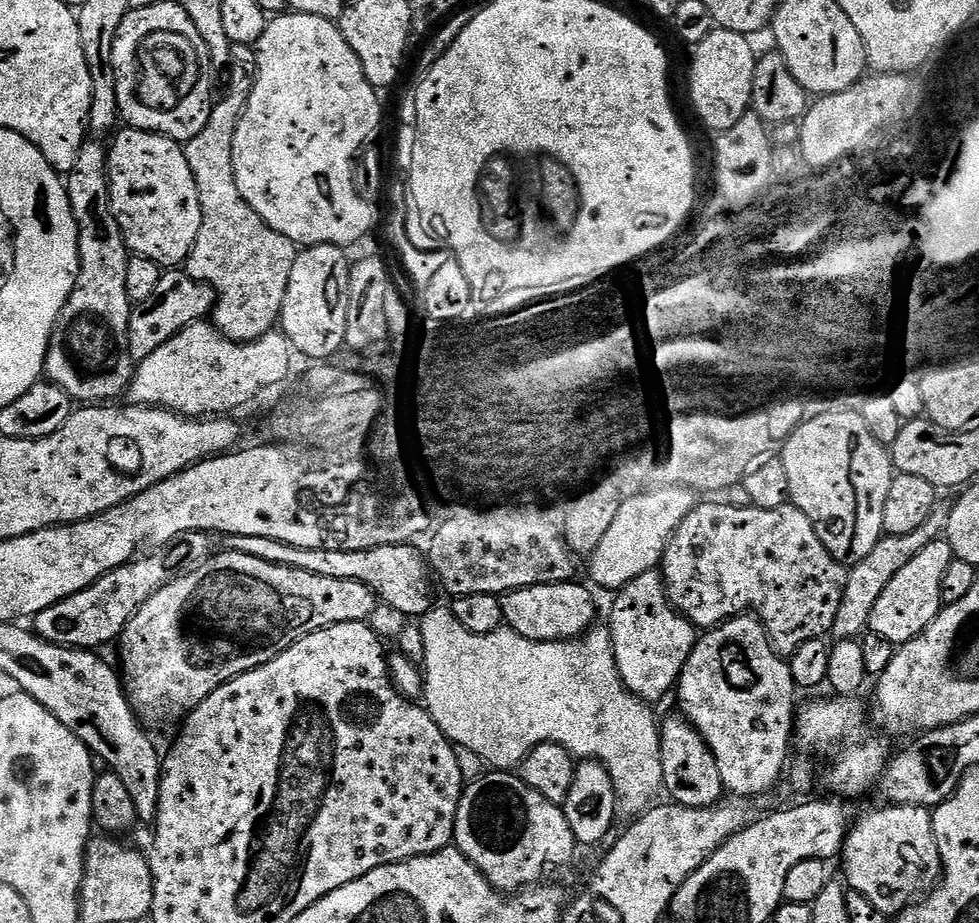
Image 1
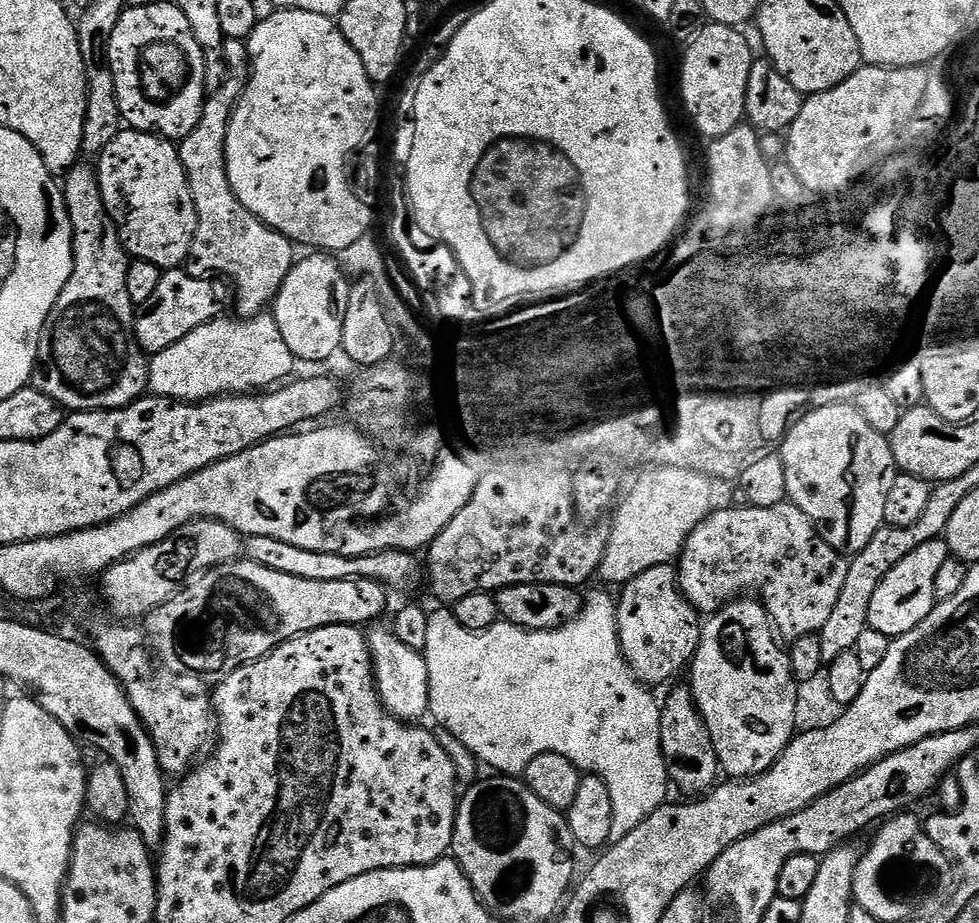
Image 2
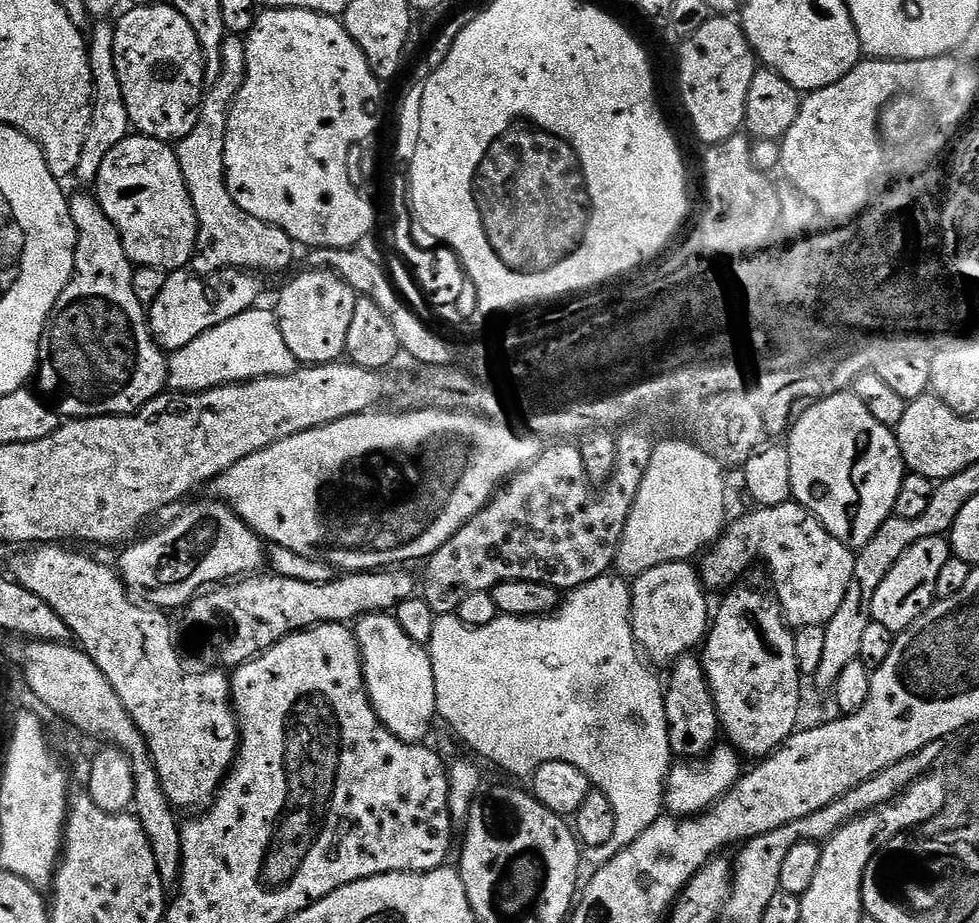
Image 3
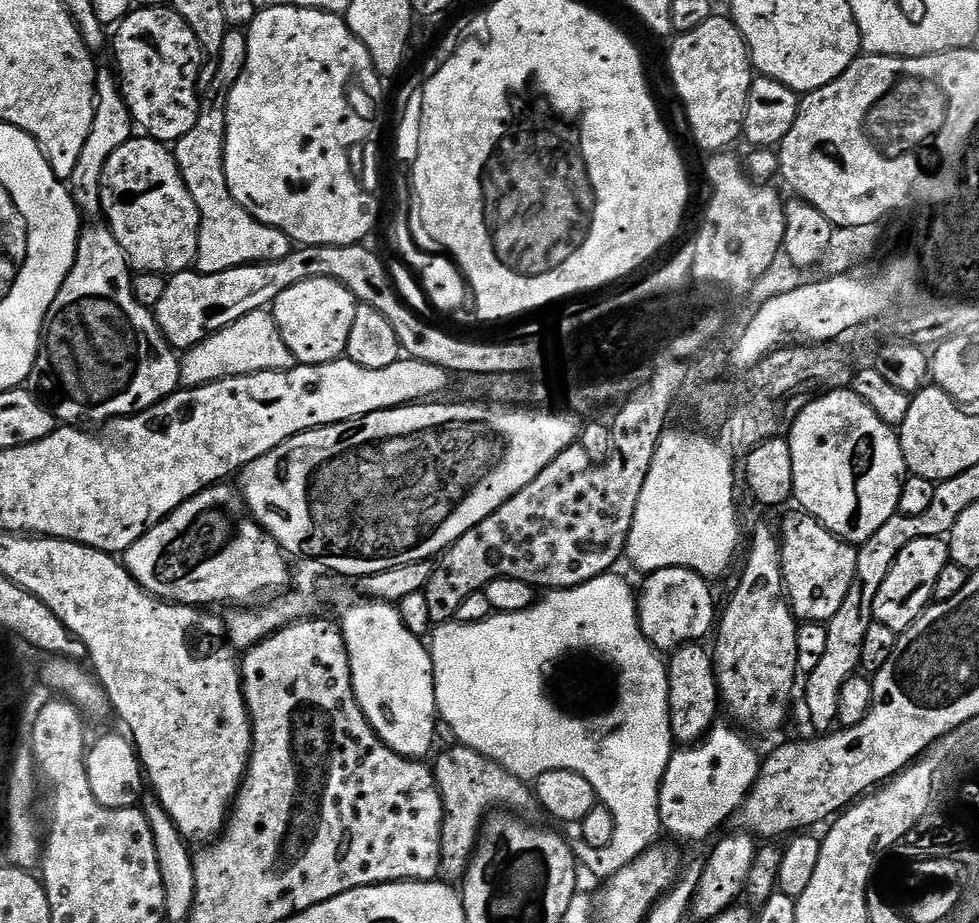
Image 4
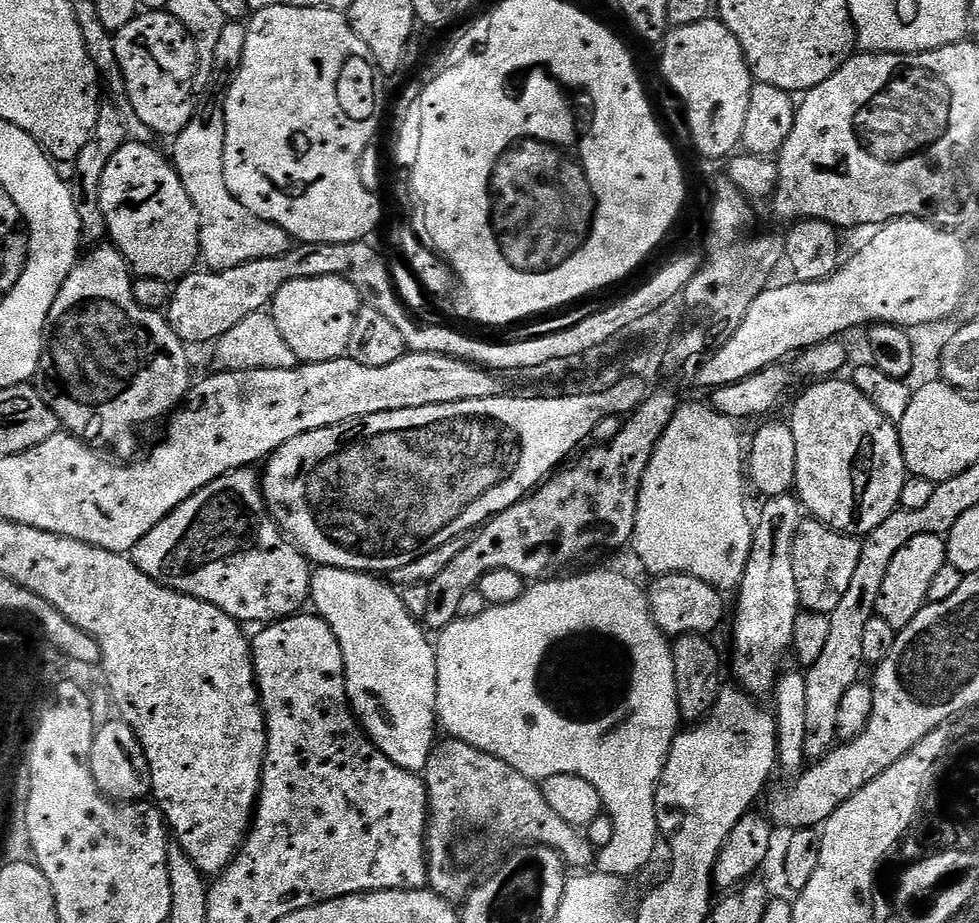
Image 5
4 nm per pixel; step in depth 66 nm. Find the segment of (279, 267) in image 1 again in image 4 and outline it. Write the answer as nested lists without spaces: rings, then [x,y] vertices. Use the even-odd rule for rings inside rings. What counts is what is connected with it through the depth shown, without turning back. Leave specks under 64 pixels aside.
[[[229,30],[222,38],[220,53],[214,58],[216,69],[212,72],[212,81],[208,89],[203,89],[198,122],[180,140],[175,141],[174,155],[176,165],[184,179],[194,206],[198,206],[200,215],[200,233],[195,267],[201,272],[221,272],[237,268],[243,264],[269,264],[286,258],[294,247],[294,241],[282,230],[254,219],[247,210],[228,192],[228,183],[224,173],[224,139],[226,138],[226,114],[224,101],[228,91],[238,82],[246,62],[247,35],[240,30]]]

